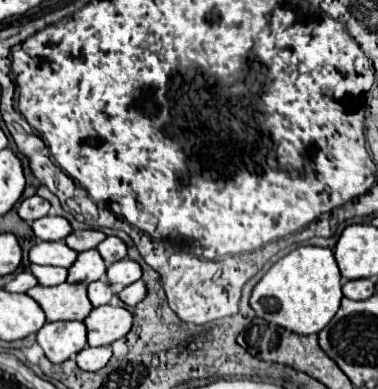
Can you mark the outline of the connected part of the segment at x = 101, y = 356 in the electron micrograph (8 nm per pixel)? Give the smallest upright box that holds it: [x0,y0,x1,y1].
[77,346,111,372]

